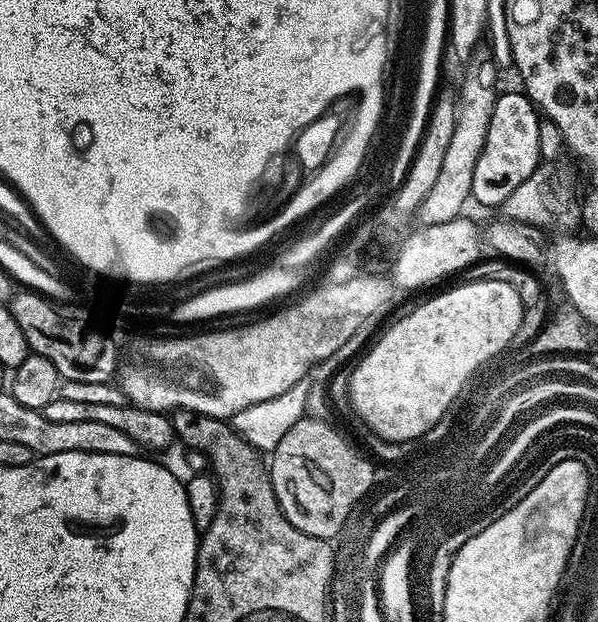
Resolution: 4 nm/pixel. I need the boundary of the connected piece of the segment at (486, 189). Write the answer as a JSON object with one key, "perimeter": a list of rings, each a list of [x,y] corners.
{"perimeter":[[[516,91],[497,94],[486,145],[482,145],[482,157],[478,157],[478,165],[474,165],[472,199],[484,207],[499,208],[542,163],[539,153],[541,116],[536,104],[527,95]]]}

